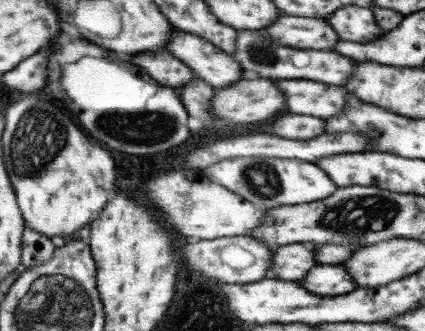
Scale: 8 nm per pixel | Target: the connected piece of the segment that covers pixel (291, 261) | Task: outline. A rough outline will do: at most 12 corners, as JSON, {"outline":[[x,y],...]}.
{"outline":[[317,245],[276,249],[268,278],[301,280],[317,264]]}

